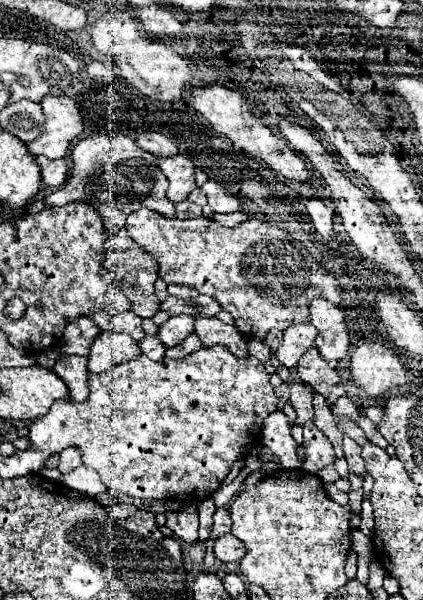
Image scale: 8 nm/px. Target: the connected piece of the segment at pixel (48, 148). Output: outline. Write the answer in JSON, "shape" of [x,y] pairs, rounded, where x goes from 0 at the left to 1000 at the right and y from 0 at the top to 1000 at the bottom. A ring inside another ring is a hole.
{"shape":[[[106,160],[97,167],[106,210],[92,230],[64,240],[78,260],[111,260],[121,267],[154,263],[168,237],[196,220],[196,200],[182,190],[177,167],[154,160]]]}

